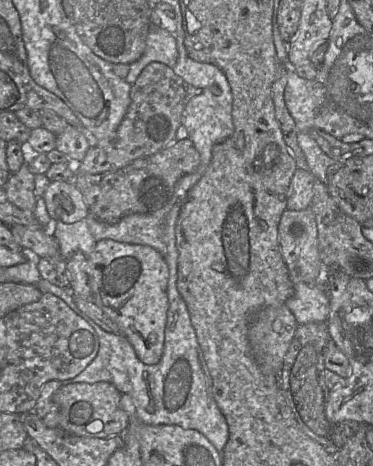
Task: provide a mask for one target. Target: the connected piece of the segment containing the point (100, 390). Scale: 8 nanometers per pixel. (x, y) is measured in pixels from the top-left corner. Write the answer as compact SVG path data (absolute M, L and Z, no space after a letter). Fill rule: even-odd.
M108 382L73 383L62 386L55 394L55 404L60 410L60 428L77 436L105 439L122 436L128 428L129 417L120 407L122 394ZM93 421L102 421L103 429L89 433L87 425Z

